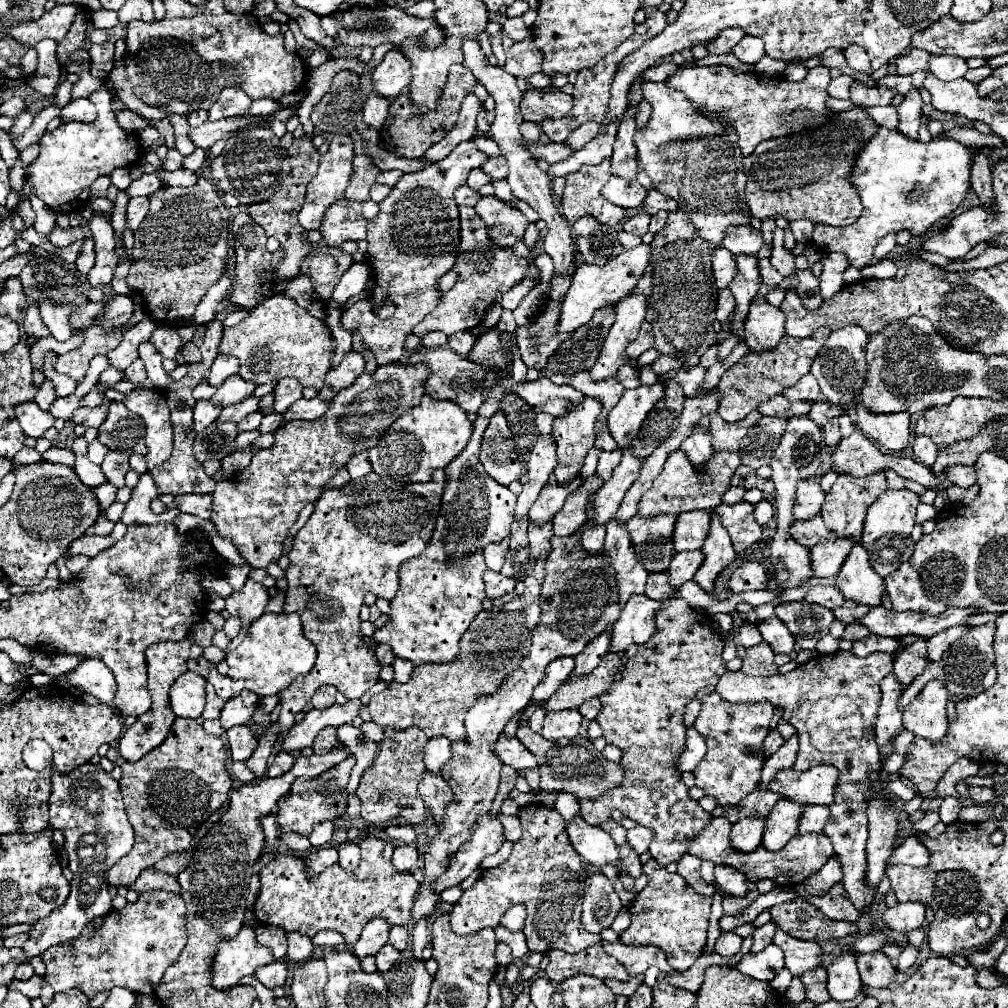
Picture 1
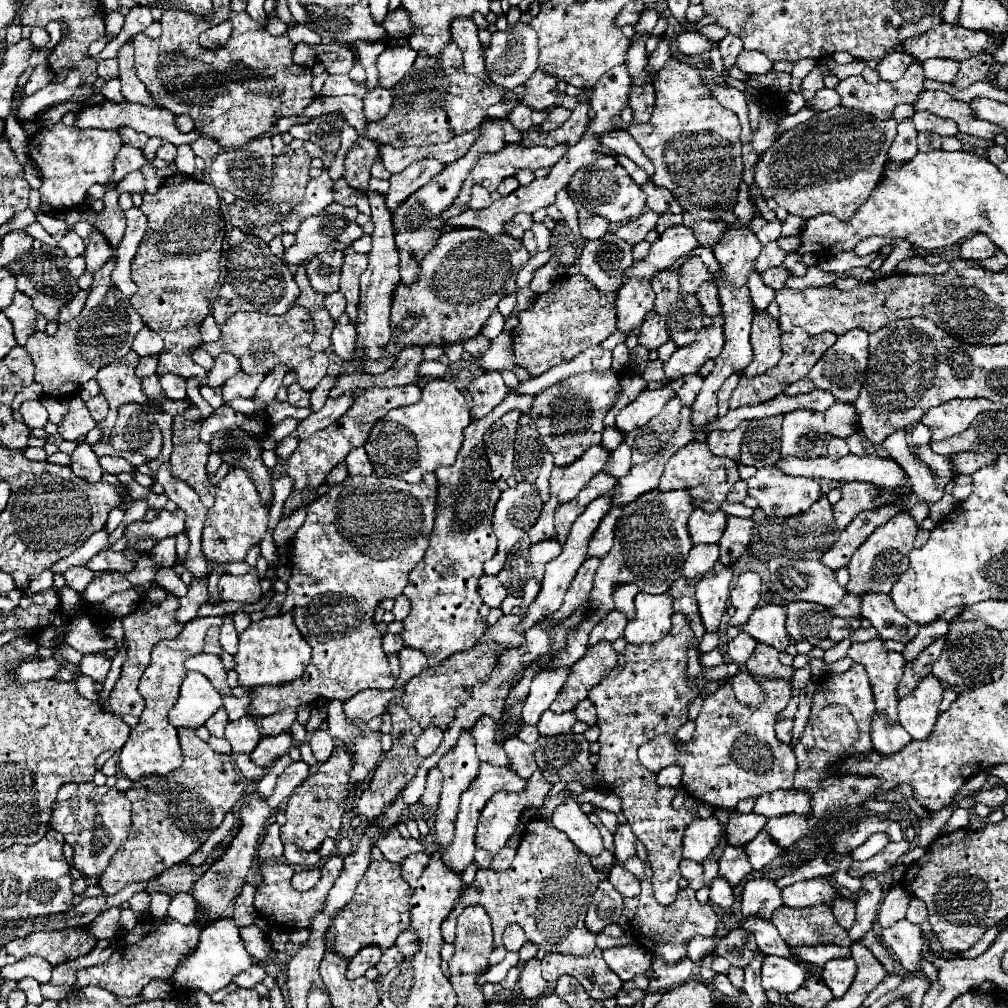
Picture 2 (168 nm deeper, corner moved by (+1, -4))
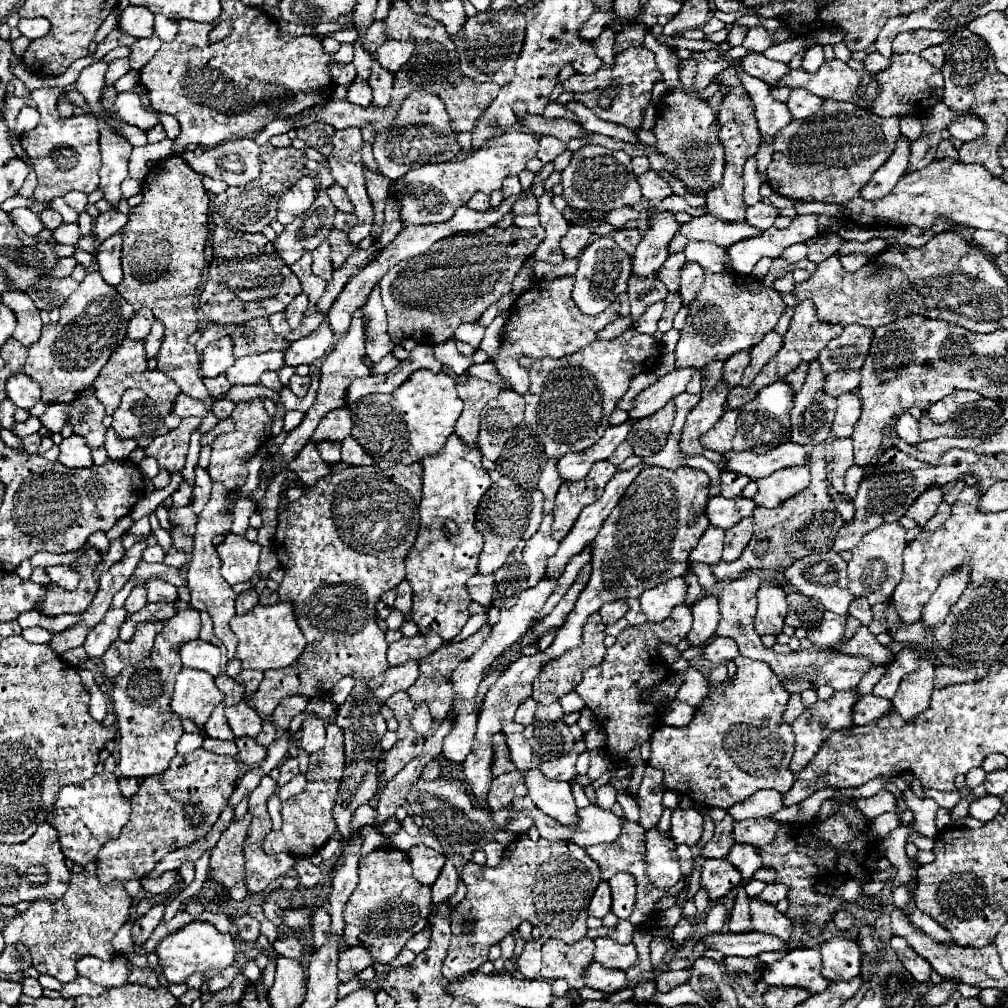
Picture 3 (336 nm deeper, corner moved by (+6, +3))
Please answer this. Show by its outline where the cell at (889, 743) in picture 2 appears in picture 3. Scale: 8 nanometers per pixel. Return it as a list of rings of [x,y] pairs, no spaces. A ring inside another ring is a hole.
[[[864,695],[860,697],[858,705],[854,705],[854,725],[868,725],[870,721],[882,717],[892,707],[892,701],[886,701],[876,695]]]

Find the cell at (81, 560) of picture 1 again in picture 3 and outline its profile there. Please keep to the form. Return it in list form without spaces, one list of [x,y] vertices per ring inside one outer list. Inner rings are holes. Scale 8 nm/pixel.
[[[54,565],[54,567],[46,567],[44,571],[50,575],[52,583],[58,587],[64,587],[64,589],[78,587],[78,573],[72,571],[68,565]]]

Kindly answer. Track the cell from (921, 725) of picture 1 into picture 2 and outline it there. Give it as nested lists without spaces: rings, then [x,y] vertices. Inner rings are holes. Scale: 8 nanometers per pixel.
[[[925,676],[925,680],[905,698],[899,700],[899,724],[915,740],[925,740],[935,726],[943,688],[937,678]]]

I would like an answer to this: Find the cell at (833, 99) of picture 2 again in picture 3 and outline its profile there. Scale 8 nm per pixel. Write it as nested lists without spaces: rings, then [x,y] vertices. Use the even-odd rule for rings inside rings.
[[[792,89],[786,105],[788,105],[788,111],[792,113],[792,119],[804,121],[804,119],[808,119],[810,115],[814,115],[820,109],[822,99],[814,97],[806,89]]]

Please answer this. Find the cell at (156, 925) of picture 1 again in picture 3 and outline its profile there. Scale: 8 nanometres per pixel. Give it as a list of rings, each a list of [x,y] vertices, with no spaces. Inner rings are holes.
[[[122,955],[112,961],[100,961],[98,957],[82,957],[76,965],[78,975],[88,977],[92,983],[102,987],[120,987],[128,981],[128,967]]]

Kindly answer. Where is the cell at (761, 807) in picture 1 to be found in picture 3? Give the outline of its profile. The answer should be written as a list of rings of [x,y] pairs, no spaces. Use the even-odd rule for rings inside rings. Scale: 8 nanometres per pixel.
[[[726,815],[724,821],[716,825],[716,831],[714,831],[712,839],[704,845],[704,857],[706,859],[722,859],[730,851],[730,847],[734,845],[732,823],[734,823],[734,819],[730,815]]]

